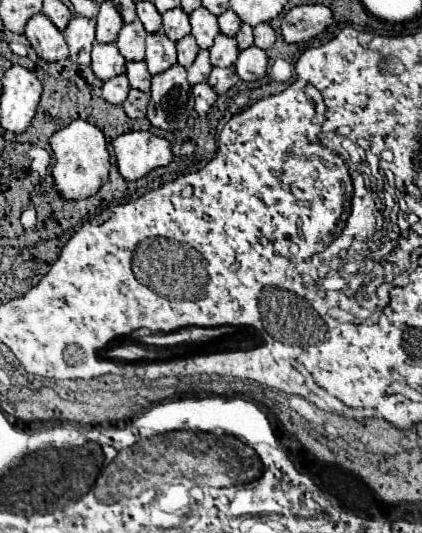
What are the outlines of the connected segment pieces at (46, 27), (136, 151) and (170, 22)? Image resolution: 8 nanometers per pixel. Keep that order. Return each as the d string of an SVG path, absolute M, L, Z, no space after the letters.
M42 13L34 15L26 23L24 35L40 59L62 61L68 57L68 49L66 49L66 41L62 33L56 29L56 25L46 15Z
M130 131L124 135L118 135L112 141L114 147L114 155L116 155L116 165L120 175L124 177L124 181L138 181L144 175L148 175L152 169L156 167L164 167L172 161L172 151L170 151L170 143L162 137L156 137L150 131Z
M178 7L178 9L170 9L162 15L162 29L168 35L170 41L180 41L182 37L186 37L190 33L190 21L188 15Z

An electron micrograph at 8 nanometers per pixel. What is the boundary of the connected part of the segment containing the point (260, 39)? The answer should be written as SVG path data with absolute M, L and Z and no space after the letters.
M260 23L254 27L254 45L260 47L260 49L270 49L274 45L276 37L274 37L274 31L268 23Z

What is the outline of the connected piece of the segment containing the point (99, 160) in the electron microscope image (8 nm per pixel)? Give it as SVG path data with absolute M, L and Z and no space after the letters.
M76 119L68 127L56 131L50 137L50 147L52 147L52 155L54 155L52 179L54 179L54 187L60 197L86 199L86 197L94 195L108 181L110 155L106 151L104 133L96 125Z

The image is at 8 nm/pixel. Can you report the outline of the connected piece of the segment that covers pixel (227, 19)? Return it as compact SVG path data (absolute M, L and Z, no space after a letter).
M228 9L226 13L222 13L220 17L218 17L218 25L220 25L220 33L222 35L228 35L228 37L234 37L236 33L238 33L238 29L240 29L240 19L238 19L238 15L232 11L232 9Z

